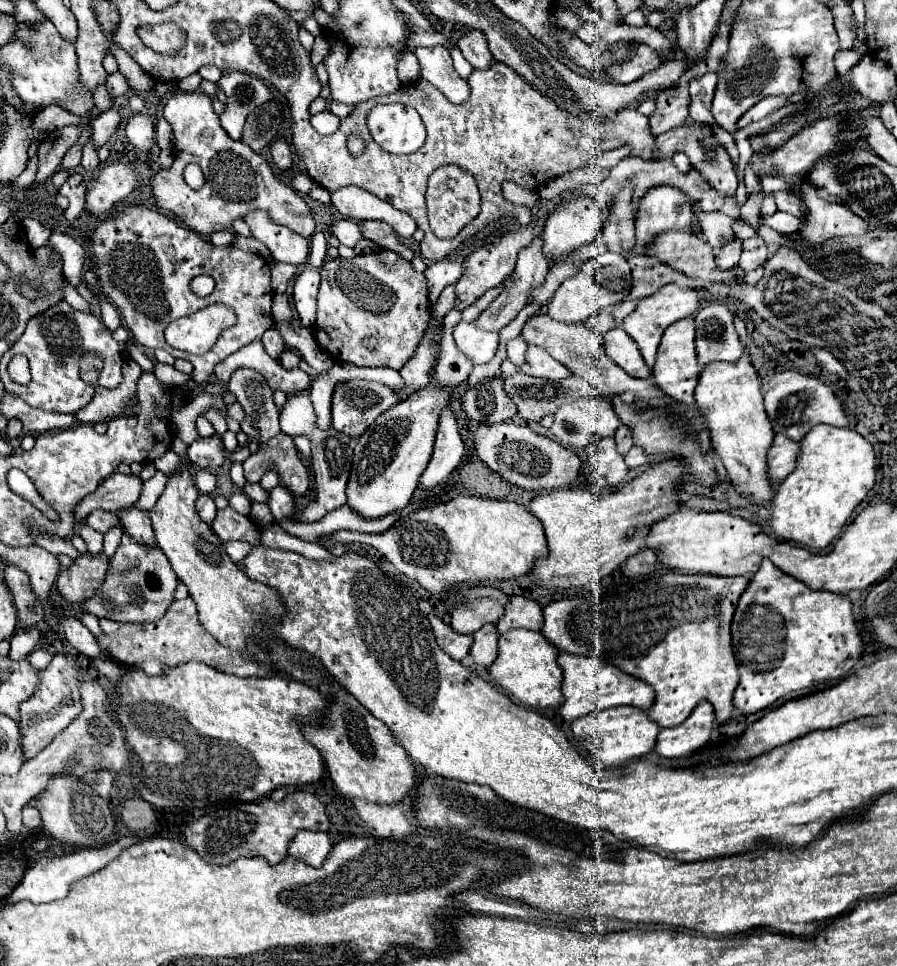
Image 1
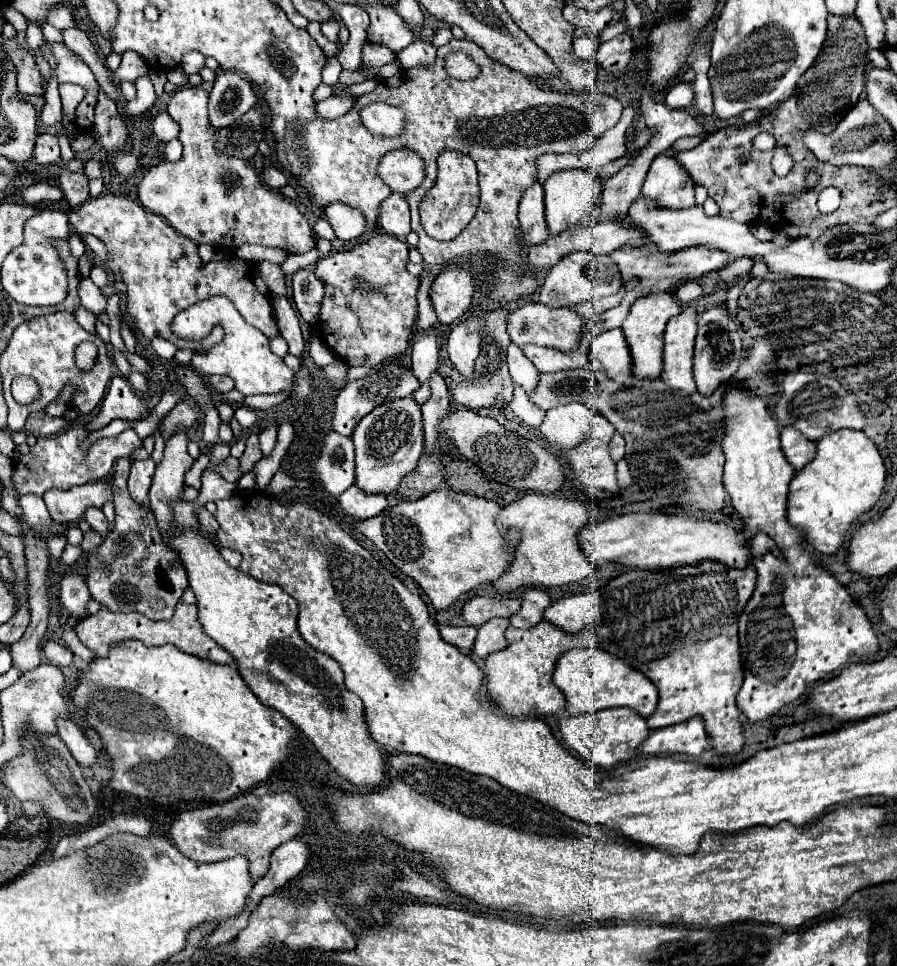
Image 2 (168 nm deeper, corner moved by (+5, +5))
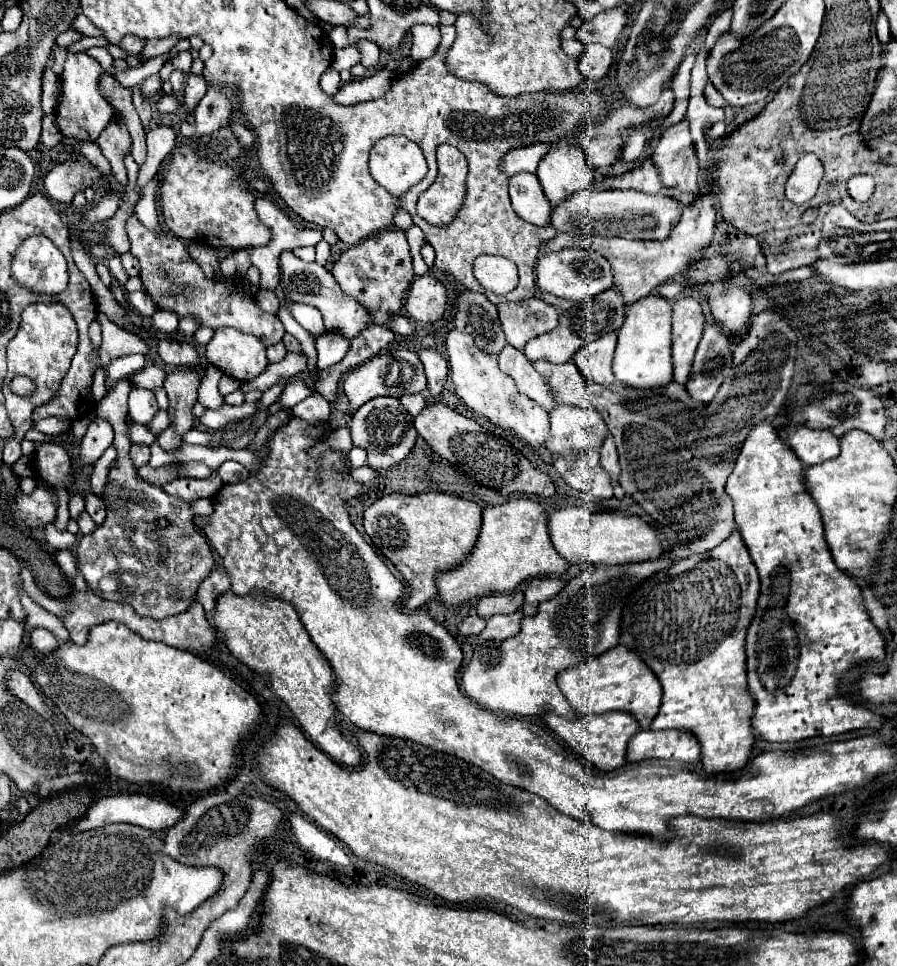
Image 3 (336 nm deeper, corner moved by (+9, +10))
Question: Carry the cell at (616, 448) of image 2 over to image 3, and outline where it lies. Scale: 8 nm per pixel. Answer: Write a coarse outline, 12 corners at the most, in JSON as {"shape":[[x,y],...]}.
{"shape":[[612,435],[604,439],[600,463],[616,481],[620,477]]}

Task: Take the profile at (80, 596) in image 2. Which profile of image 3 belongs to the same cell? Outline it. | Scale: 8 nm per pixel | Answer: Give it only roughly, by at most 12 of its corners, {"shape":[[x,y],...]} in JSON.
{"shape":[[58,551],[62,573],[68,579],[76,577],[78,565],[70,551]]}

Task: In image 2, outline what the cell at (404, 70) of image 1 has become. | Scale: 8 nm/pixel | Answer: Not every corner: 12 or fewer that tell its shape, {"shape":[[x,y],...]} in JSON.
{"shape":[[366,42],[362,46],[362,62],[380,68],[396,60],[382,44]]}

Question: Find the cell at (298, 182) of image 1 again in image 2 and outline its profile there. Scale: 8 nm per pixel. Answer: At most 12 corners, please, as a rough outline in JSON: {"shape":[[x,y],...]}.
{"shape":[[264,168],[262,178],[274,190],[286,186],[288,176],[278,168]]}

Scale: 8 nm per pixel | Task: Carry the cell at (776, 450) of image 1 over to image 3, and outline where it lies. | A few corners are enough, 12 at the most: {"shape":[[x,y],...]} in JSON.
{"shape":[[804,425],[788,445],[804,465],[840,453],[838,437]]}

